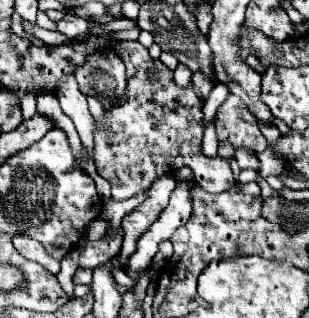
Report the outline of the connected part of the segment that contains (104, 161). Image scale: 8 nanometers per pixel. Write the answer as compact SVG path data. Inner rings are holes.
M120 42L116 46L116 54L126 64L126 76L128 76L128 88L124 92L124 98L118 108L112 108L106 112L106 124L108 130L102 126L96 126L96 140L94 140L94 164L102 178L106 178L112 186L112 198L114 200L126 200L140 190L152 186L160 174L176 172L182 166L190 166L196 174L198 186L202 186L206 192L224 192L234 184L234 176L230 170L230 164L222 158L206 158L200 152L202 144L202 100L194 94L194 90L184 90L174 84L172 72L160 62L154 60L148 50L140 42Z

